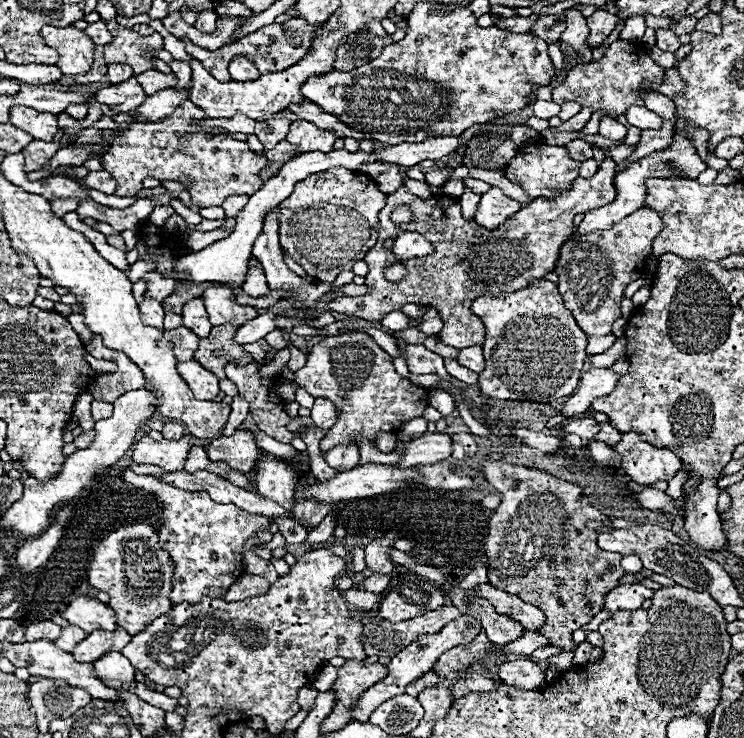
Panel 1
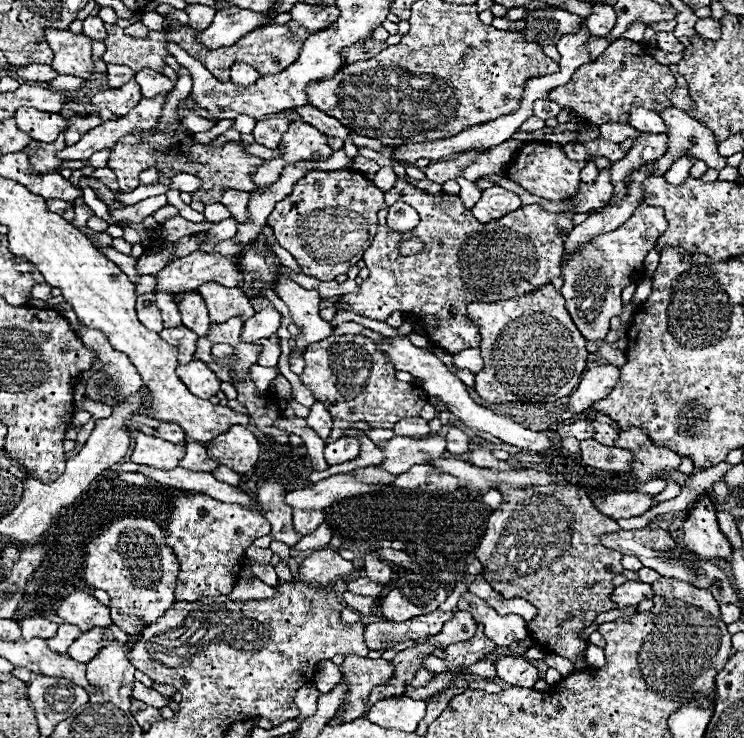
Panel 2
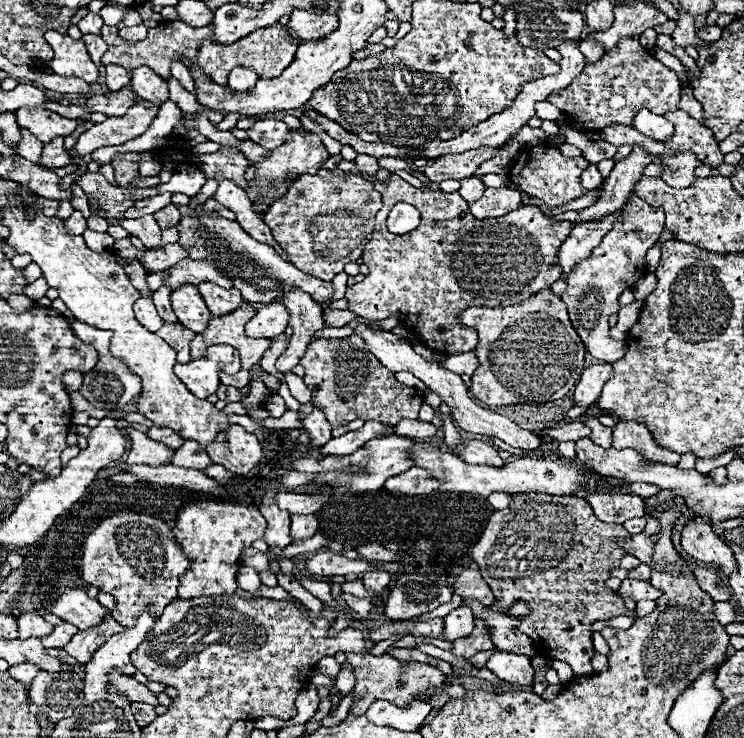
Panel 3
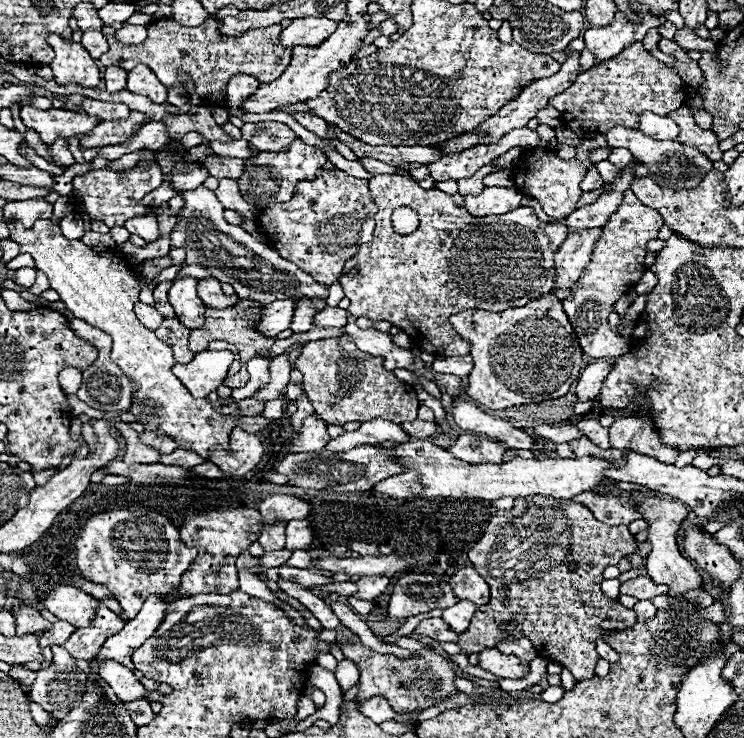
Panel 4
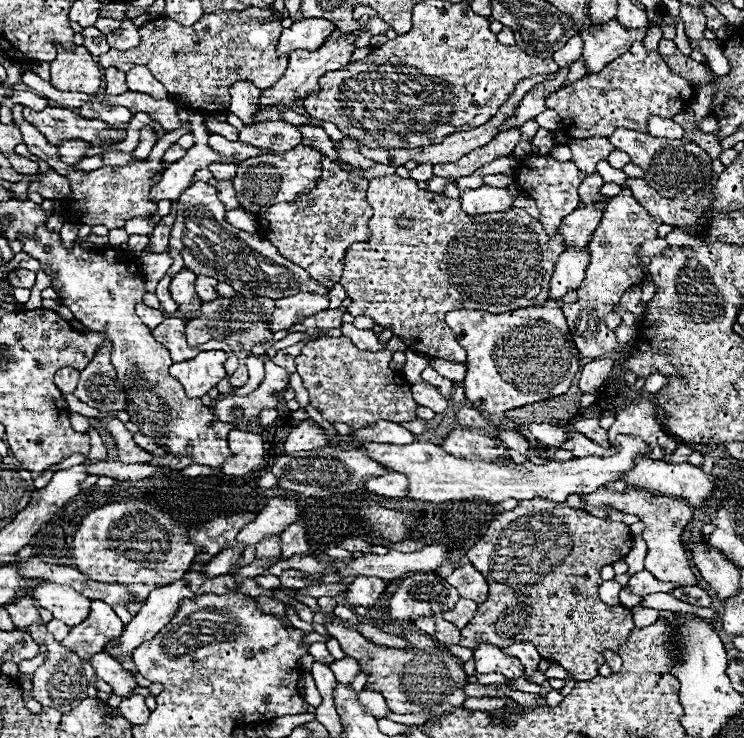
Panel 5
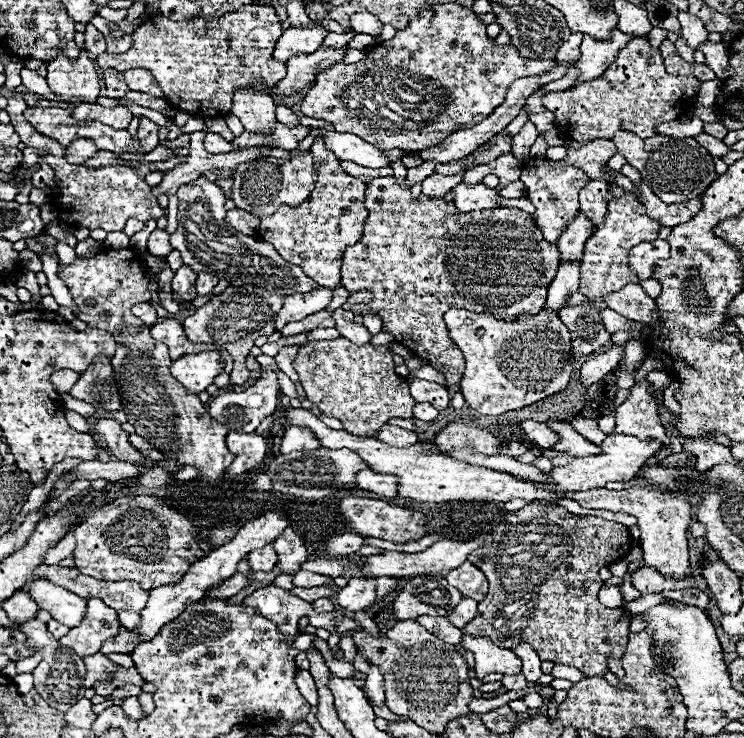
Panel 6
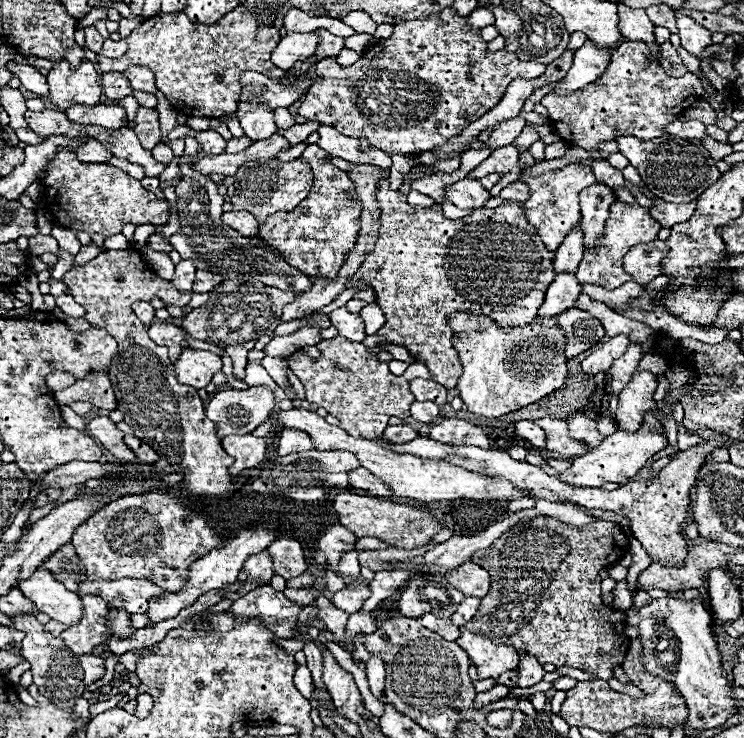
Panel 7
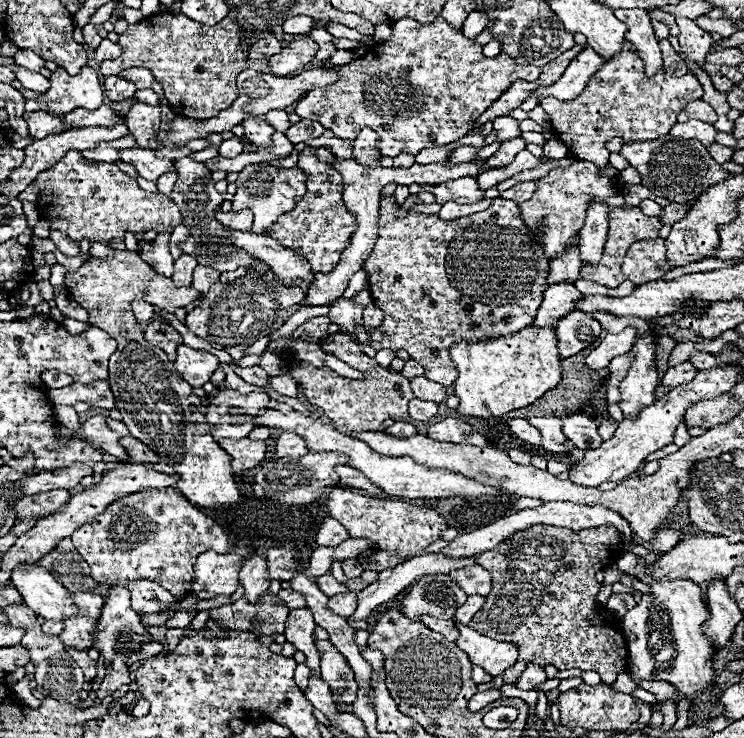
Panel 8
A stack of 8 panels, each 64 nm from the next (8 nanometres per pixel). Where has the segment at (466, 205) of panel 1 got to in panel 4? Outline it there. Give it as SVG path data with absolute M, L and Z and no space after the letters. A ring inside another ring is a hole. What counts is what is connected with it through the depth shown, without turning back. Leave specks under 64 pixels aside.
M488 164L488 166L482 166L472 178L462 178L462 180L458 182L460 194L462 194L462 196L466 196L466 194L478 194L478 192L484 188L484 184L482 184L484 176L488 176L488 174L492 174L492 172L498 172L498 170L500 170L500 168L498 168L496 164Z

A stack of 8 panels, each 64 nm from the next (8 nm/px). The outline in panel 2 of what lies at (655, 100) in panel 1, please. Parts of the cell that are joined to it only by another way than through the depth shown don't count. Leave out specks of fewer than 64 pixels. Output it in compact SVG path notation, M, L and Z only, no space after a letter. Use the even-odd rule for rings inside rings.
M668 108L660 112L660 116L666 120L668 128L668 150L662 158L658 158L652 164L652 174L664 174L670 164L680 158L682 154L692 154L694 158L704 160L710 168L722 170L726 166L726 160L716 154L716 140L712 130L690 118L686 112L678 108Z

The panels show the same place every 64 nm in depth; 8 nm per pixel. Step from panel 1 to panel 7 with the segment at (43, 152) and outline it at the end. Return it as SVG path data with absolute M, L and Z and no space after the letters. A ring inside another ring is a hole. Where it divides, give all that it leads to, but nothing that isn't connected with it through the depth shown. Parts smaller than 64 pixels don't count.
M98 140L84 142L84 146L76 148L76 152L82 162L108 162L112 158L112 152Z

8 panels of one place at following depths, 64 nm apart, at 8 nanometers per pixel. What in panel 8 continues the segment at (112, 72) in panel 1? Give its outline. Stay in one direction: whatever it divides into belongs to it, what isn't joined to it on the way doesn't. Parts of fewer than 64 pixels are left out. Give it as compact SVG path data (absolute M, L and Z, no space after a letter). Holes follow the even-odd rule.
M104 76L104 92L112 102L122 102L134 96L136 86L120 76Z

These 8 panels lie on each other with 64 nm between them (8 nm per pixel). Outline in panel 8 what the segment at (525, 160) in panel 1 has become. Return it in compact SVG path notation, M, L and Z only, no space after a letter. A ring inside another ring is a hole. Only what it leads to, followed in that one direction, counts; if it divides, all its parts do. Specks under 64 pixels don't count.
M574 160L574 164L566 168L554 168L550 174L538 180L534 196L528 202L520 204L520 216L528 230L532 230L536 242L540 242L544 256L552 260L564 254L564 250L572 246L572 240L578 238L584 226L586 210L592 202L602 202L610 210L614 206L628 206L620 192L620 186L616 186L608 176L602 176L598 166L594 166L592 162Z

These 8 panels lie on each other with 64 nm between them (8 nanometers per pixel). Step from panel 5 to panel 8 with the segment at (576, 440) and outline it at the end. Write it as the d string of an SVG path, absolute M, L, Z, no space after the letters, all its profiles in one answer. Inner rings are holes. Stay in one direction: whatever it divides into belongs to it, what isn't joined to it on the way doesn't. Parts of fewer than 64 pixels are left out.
M534 416L534 418L528 418L528 422L532 422L532 426L536 426L540 430L544 450L556 452L556 454L566 454L568 448L574 446L562 434L560 418L556 418L556 416Z

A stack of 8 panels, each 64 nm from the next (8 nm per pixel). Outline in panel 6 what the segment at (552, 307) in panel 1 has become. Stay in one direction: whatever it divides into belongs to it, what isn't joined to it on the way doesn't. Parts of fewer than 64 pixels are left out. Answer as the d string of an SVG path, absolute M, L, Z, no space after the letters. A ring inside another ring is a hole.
M448 310L444 314L444 322L450 330L450 338L464 352L466 370L460 380L460 392L468 408L472 408L474 412L486 416L500 416L504 412L534 404L568 386L568 380L574 370L574 358L568 354L570 334L568 328L560 322L558 312L540 310L538 314L532 316L520 316L516 322L502 322L488 312L476 314L470 310Z

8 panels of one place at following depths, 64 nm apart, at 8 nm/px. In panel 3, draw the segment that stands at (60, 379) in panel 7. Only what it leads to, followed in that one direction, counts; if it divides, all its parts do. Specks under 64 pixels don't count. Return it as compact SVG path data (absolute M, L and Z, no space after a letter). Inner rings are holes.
M68 370L62 378L64 378L64 386L66 386L68 392L76 392L76 390L80 390L80 384L82 384L82 374L80 374L80 372Z

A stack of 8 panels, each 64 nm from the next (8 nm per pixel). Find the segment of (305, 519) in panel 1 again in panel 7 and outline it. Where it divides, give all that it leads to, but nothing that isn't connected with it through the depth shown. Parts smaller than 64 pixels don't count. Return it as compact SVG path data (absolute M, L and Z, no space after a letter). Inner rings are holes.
M282 536L282 538L274 540L266 550L272 556L272 568L274 568L276 576L290 580L290 578L296 578L306 572L302 546L294 538Z

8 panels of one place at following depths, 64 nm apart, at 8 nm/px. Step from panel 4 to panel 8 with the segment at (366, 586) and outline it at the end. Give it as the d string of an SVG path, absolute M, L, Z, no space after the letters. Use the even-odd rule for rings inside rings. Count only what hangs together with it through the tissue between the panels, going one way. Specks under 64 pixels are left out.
M348 592L348 594L336 594L328 600L328 610L334 614L340 614L344 618L352 616L356 610L356 592Z

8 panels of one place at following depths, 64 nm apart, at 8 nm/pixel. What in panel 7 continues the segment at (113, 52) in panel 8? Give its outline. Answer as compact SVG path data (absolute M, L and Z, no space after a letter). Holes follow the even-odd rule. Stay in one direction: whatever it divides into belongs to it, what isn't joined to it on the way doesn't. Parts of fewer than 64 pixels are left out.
M104 40L104 46L102 46L102 50L98 52L98 56L102 54L102 56L106 56L106 58L120 58L126 50L128 50L128 46L126 46L124 40L120 40L120 42Z

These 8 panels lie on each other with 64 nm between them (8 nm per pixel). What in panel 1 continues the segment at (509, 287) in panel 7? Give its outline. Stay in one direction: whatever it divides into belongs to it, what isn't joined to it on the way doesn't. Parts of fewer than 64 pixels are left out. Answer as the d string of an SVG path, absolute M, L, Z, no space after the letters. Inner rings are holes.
M606 156L606 160L600 164L600 170L592 178L576 178L572 190L556 198L534 198L528 206L512 214L496 230L478 226L474 220L464 220L460 212L460 202L456 198L434 194L422 200L402 184L396 192L388 194L386 206L378 214L378 242L372 250L368 250L364 258L364 262L368 264L366 286L370 288L370 292L356 298L336 298L330 302L330 310L370 322L380 322L386 314L400 310L404 304L418 304L424 308L434 308L442 316L444 328L440 334L436 334L440 342L444 342L446 346L454 346L456 350L474 346L472 340L468 340L466 336L468 312L470 304L480 294L492 294L492 280L484 278L508 278L508 272L512 272L512 290L522 290L524 286L530 286L536 278L544 278L548 272L556 272L560 246L574 232L572 218L576 214L586 214L596 206L612 202L616 198L614 176L616 164ZM400 204L408 206L414 212L414 222L398 228L390 222L390 212ZM402 230L416 230L418 234L424 234L424 238L432 242L436 252L426 258L396 260L392 250L384 248L384 242L388 238L396 238ZM396 262L402 262L406 266L406 276L400 282L390 282L384 278L384 270Z

